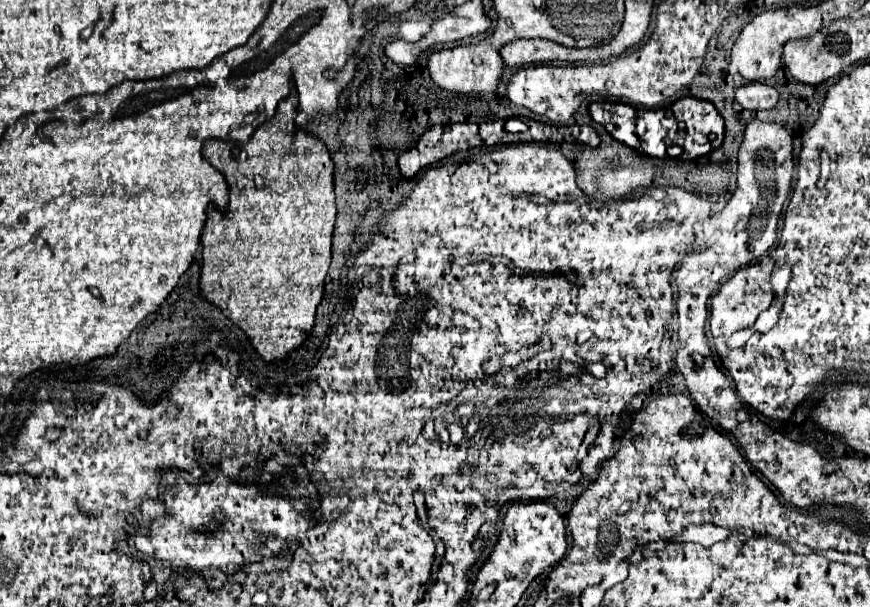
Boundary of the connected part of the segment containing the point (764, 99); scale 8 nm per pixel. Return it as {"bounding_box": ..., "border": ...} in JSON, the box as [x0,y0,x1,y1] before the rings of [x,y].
{"bounding_box":[735,83,779,111],"border":[[[745,83],[737,89],[735,99],[749,111],[759,111],[759,109],[773,109],[779,93],[775,87],[769,87],[765,83]]]}

